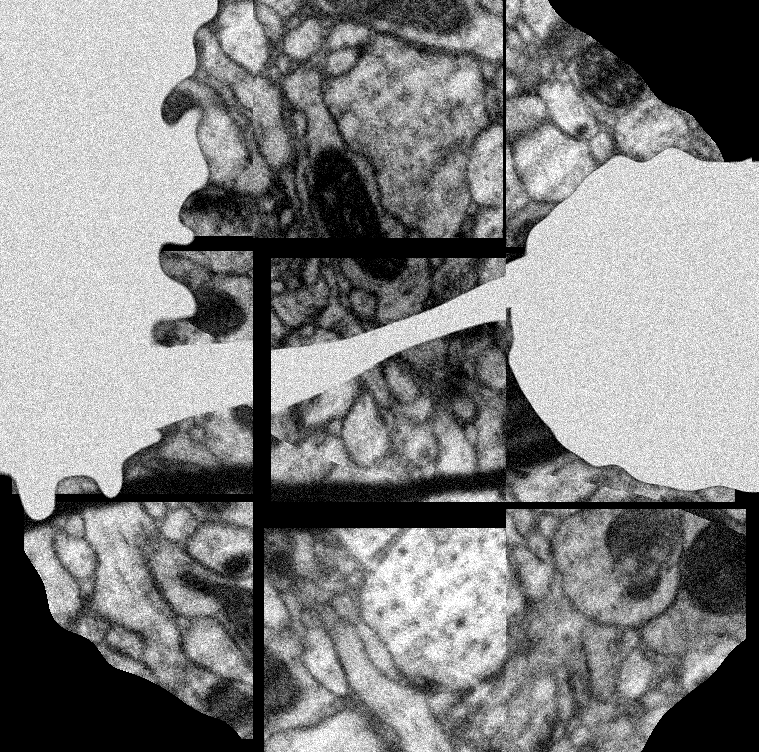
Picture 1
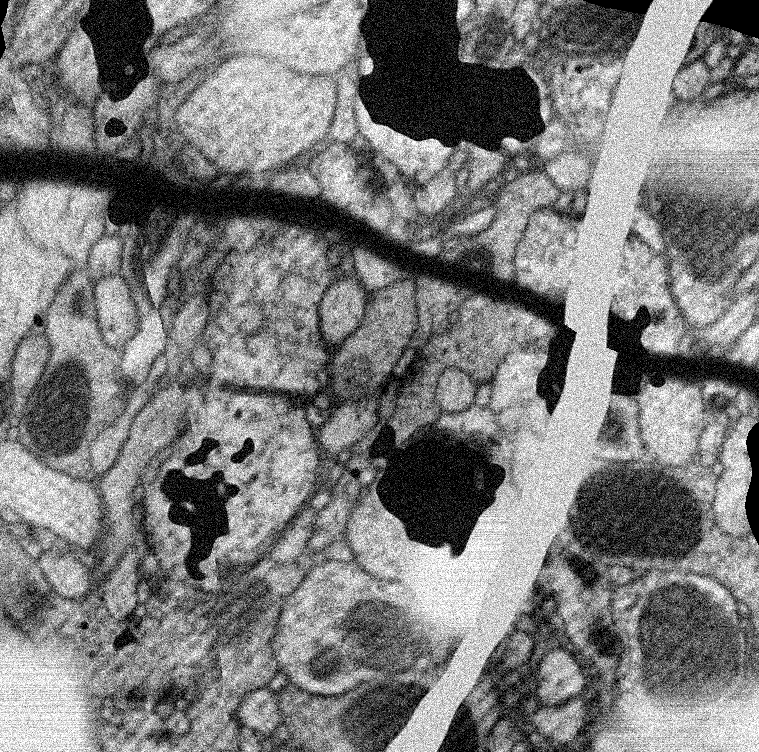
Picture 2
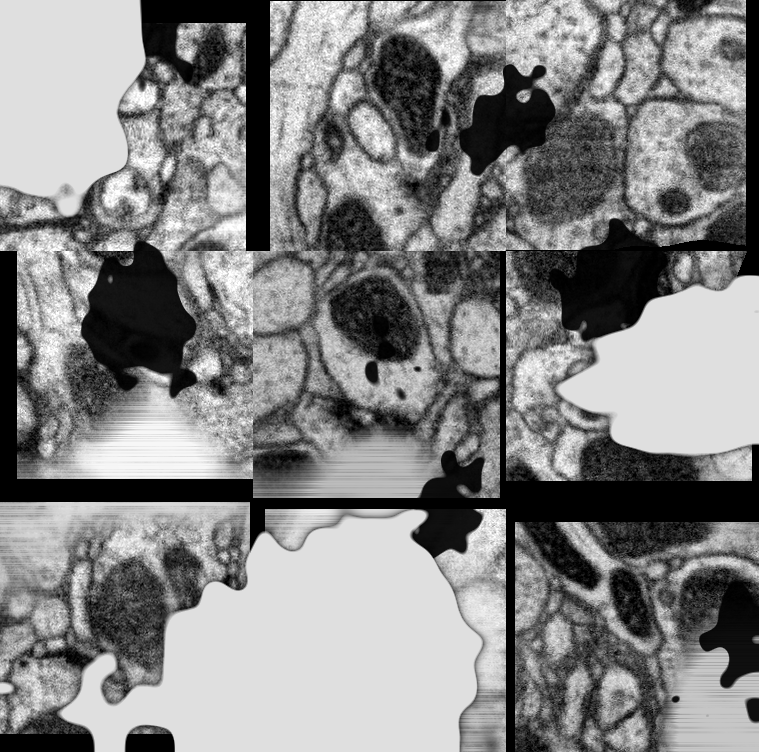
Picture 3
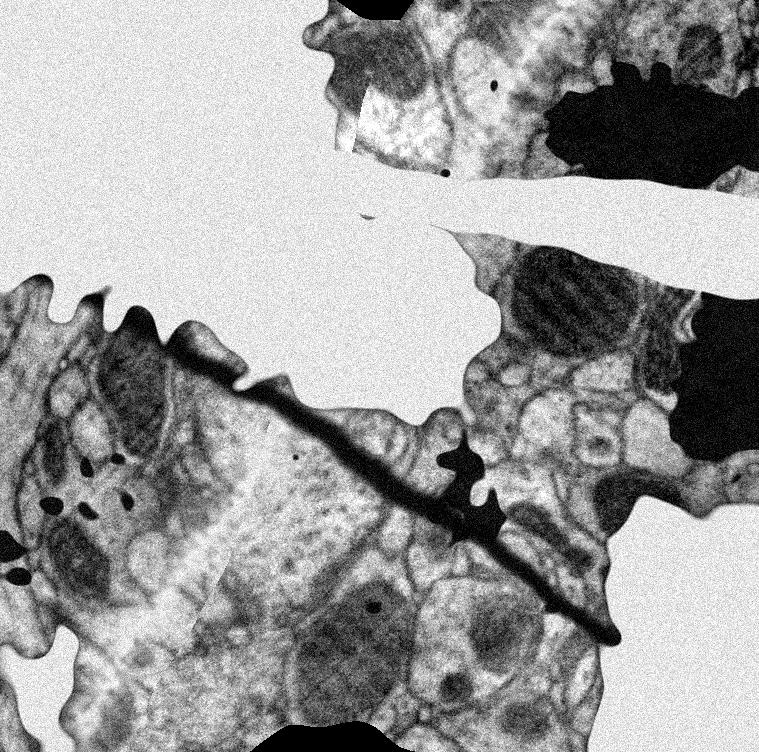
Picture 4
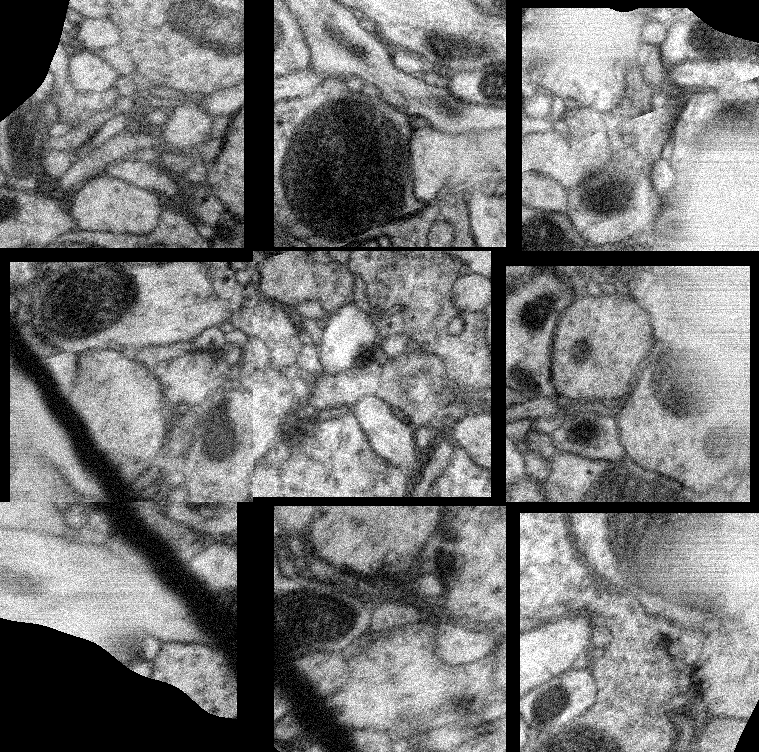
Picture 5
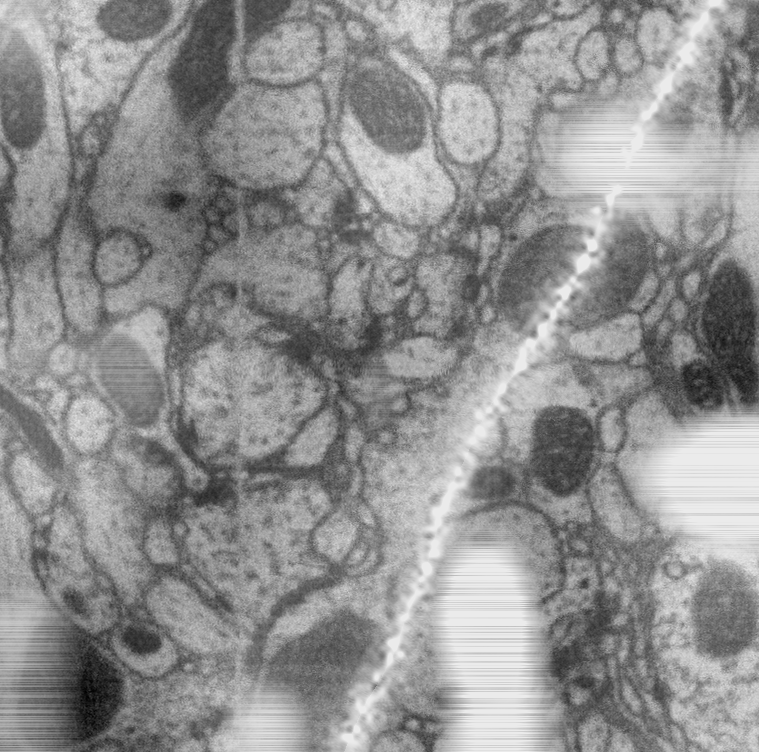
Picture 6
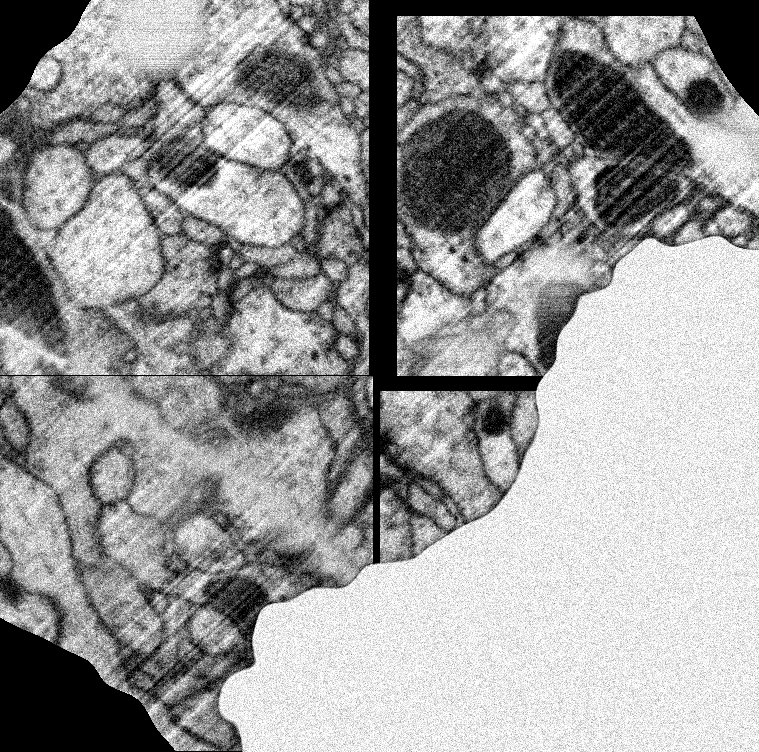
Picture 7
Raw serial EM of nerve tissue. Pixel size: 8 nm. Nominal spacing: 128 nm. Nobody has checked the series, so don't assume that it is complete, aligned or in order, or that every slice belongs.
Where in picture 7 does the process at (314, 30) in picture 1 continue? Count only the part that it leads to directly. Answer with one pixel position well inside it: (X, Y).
(364, 67)

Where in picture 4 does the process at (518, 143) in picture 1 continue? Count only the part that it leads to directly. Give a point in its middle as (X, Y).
(660, 447)

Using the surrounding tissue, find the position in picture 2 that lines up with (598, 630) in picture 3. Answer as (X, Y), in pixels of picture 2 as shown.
(548, 621)

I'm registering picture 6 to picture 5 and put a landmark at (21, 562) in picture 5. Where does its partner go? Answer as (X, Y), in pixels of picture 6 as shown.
(38, 100)

